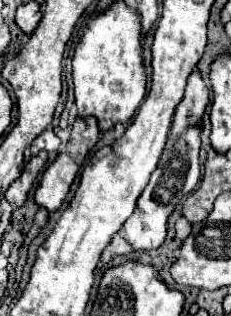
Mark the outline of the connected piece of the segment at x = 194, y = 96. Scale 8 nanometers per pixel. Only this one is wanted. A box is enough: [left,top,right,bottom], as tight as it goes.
[171,69,209,135]

